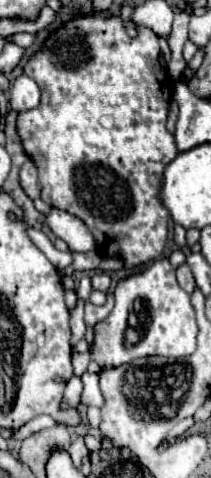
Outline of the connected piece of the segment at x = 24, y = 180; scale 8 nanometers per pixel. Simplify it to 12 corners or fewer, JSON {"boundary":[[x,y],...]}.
{"boundary":[[25,161],[19,183],[31,199],[39,199],[37,167]]}

